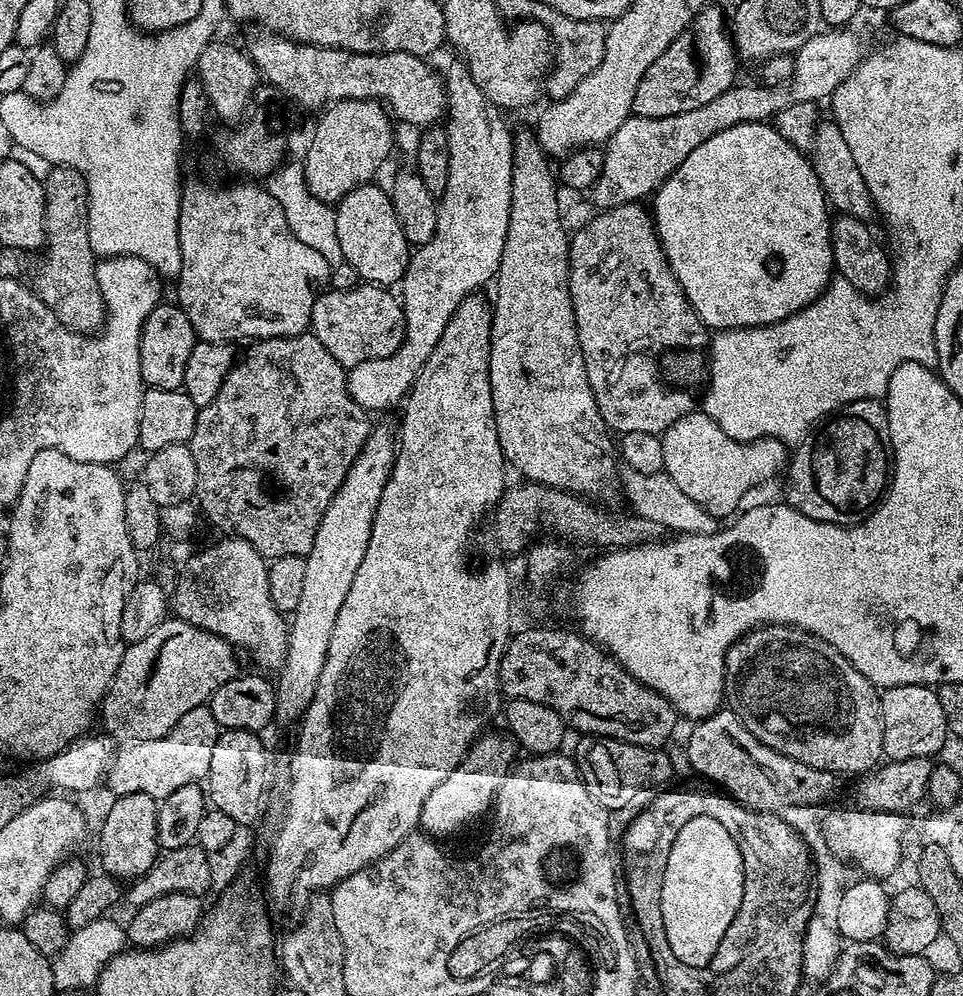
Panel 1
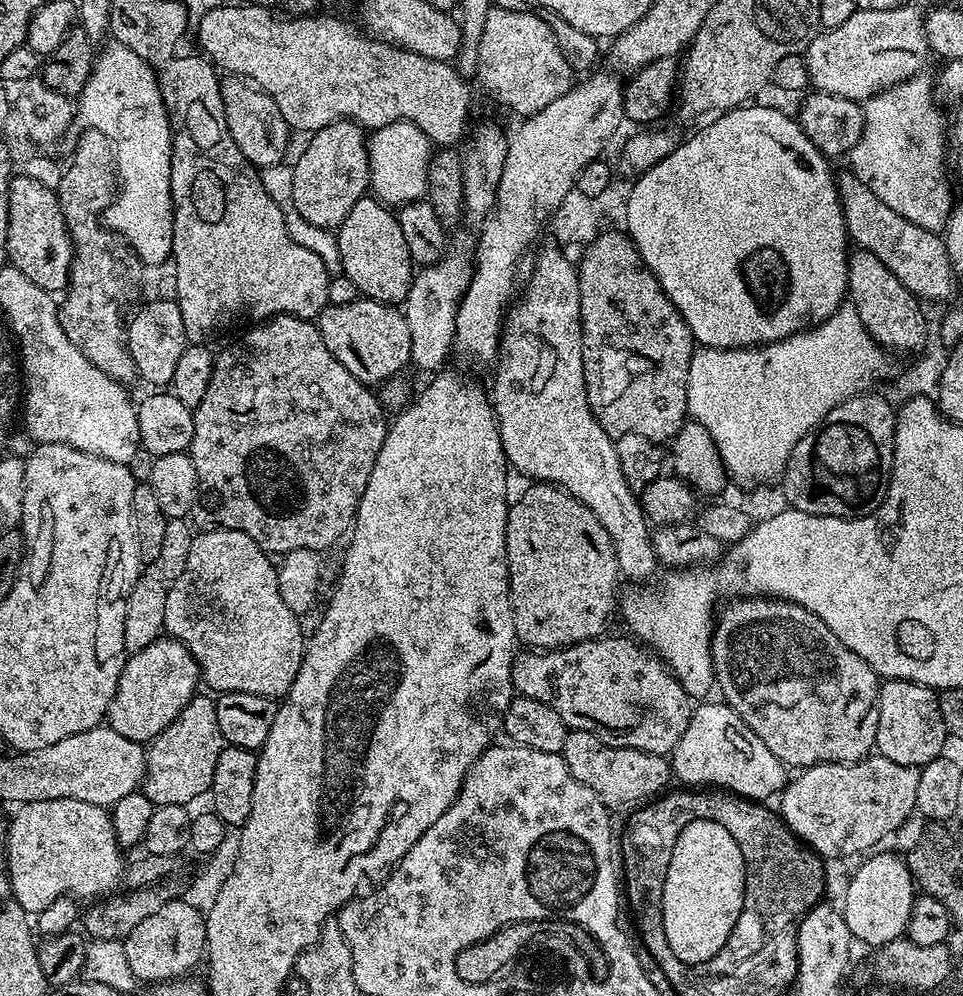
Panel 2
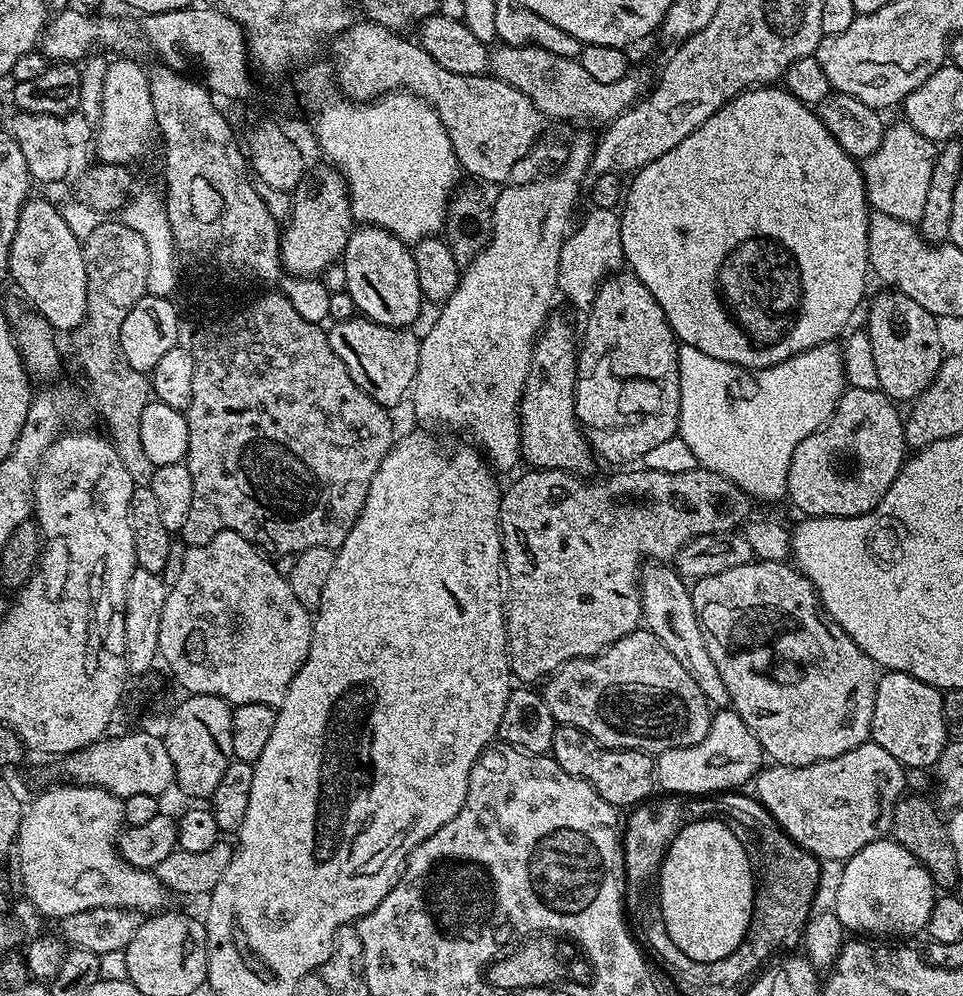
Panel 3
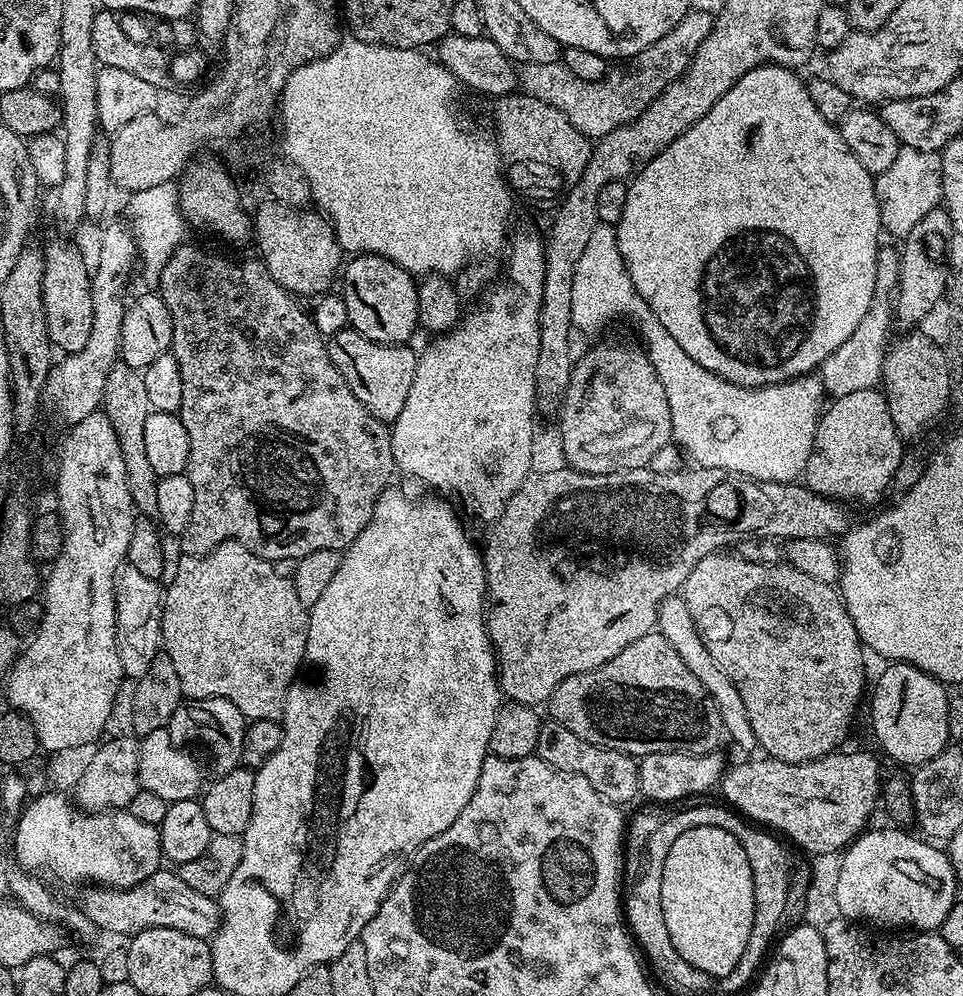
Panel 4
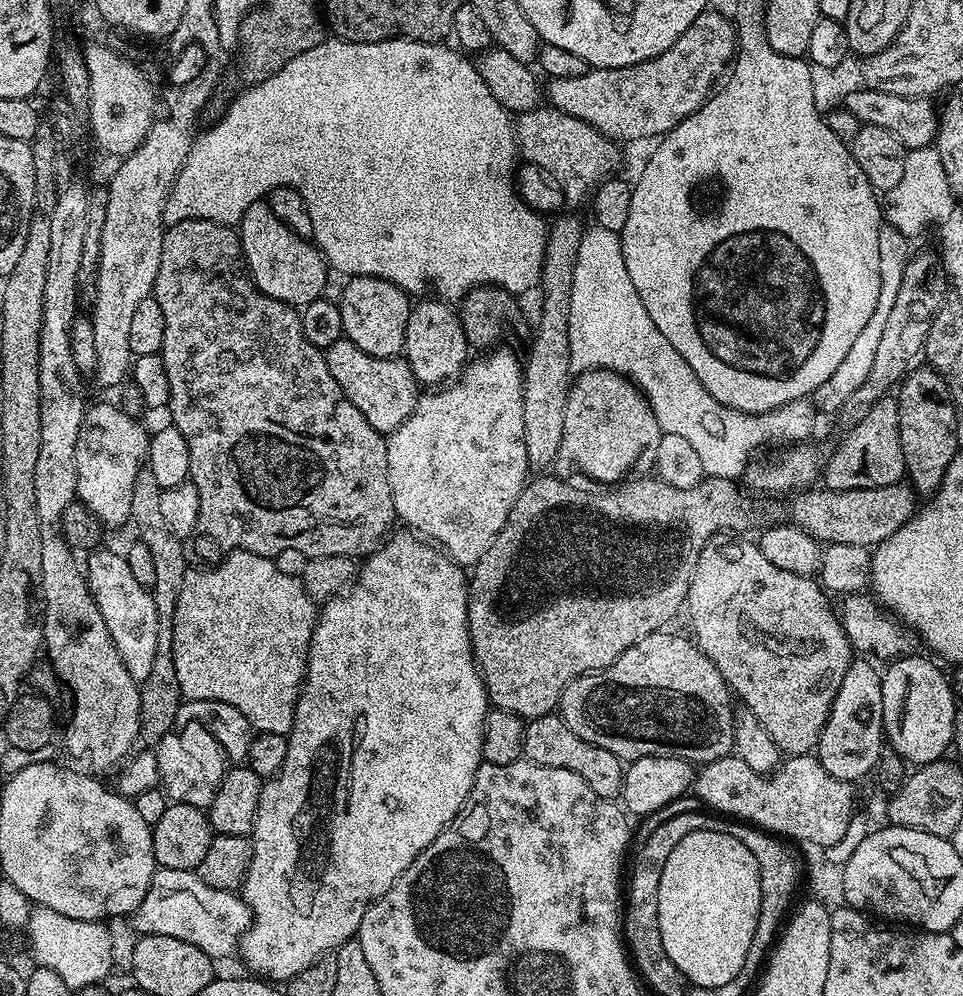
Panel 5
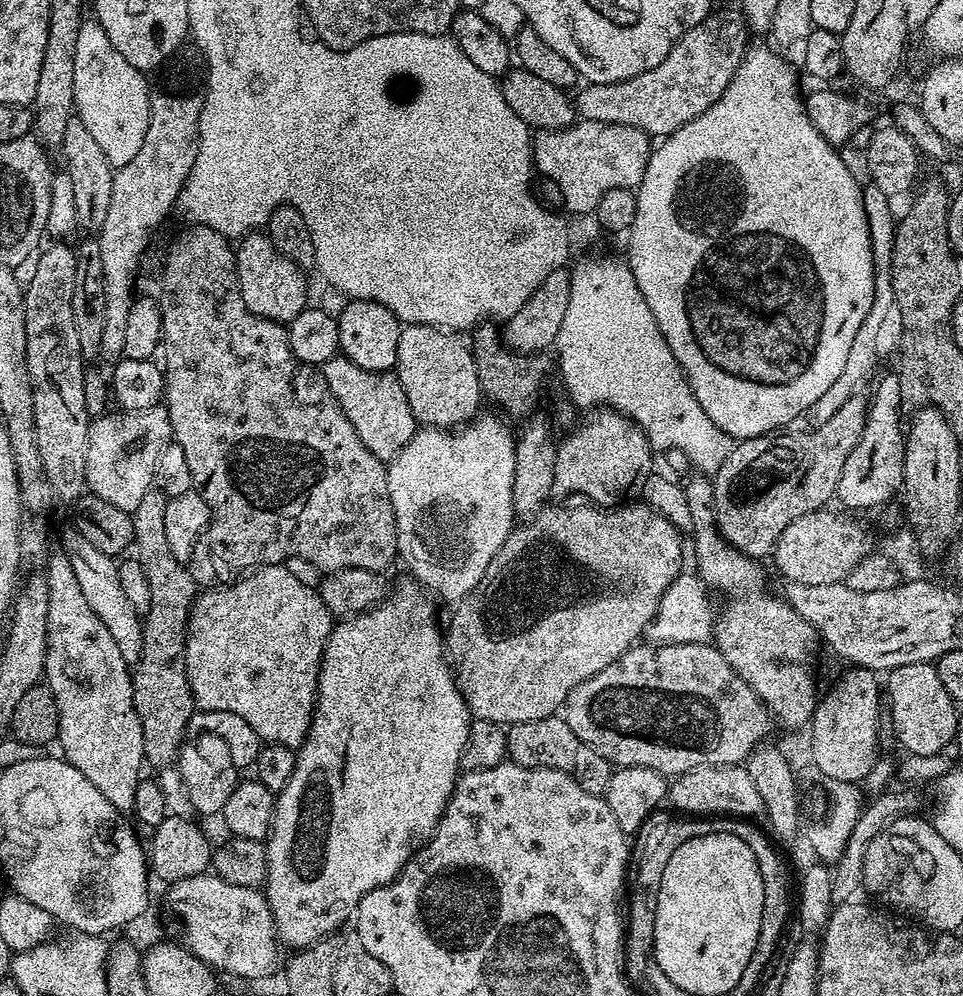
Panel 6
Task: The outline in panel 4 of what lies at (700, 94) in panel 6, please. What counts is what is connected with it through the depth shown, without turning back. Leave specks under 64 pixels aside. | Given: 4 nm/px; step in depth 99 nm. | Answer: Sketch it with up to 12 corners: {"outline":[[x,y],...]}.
{"outline":[[693,10],[594,82],[562,62],[518,84],[586,137],[638,119],[690,66],[713,13]]}

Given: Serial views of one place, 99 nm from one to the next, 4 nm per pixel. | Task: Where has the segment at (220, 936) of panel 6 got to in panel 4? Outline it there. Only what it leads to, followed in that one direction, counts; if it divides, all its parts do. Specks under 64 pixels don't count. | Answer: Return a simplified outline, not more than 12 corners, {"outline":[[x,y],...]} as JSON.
{"outline":[[161,868],[133,888],[88,886],[97,929],[177,928],[209,939],[219,903]]}

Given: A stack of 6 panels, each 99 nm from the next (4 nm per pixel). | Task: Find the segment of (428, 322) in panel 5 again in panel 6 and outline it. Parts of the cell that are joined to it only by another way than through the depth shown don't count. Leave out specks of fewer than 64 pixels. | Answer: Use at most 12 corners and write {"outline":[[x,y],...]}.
{"outline":[[401,327],[394,371],[417,425],[455,430],[481,411],[471,347]]}

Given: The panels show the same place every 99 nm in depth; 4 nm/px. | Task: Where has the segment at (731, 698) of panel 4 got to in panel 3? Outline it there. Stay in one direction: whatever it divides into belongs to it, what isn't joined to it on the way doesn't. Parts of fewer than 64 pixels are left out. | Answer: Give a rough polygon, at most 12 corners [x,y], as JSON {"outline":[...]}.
{"outline":[[641,567],[640,615],[717,709],[726,682],[706,650],[689,585]]}

